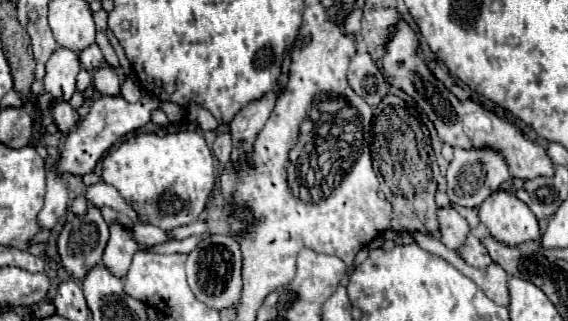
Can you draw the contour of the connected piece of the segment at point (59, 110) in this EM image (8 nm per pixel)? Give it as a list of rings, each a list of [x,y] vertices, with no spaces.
[[[54,103],[52,105],[52,117],[54,123],[58,125],[62,135],[68,135],[70,129],[78,123],[78,111],[70,106],[70,103]]]

